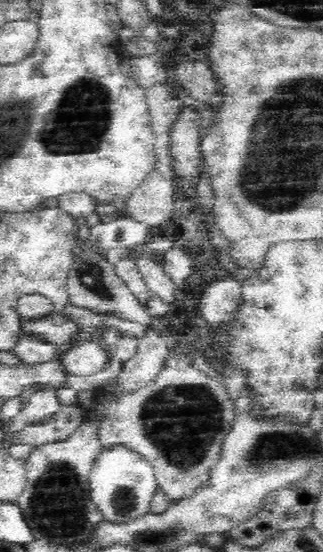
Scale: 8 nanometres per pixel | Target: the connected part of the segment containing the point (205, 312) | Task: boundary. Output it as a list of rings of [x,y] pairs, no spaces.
[[[221,276],[207,284],[200,300],[203,325],[215,330],[221,322],[231,320],[241,304],[241,281]]]

